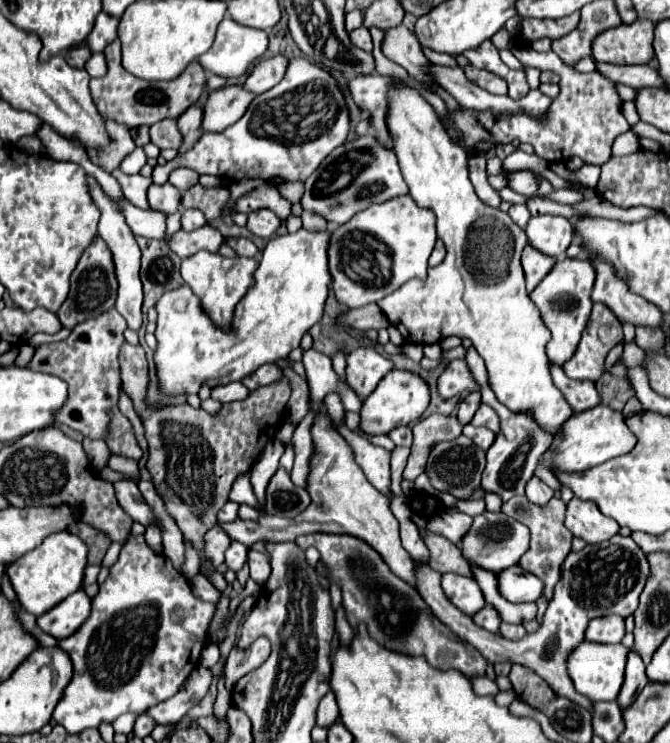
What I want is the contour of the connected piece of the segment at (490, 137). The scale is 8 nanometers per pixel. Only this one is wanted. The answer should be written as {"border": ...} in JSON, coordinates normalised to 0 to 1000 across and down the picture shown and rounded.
{"border":[[[770,61],[763,69],[781,87],[807,97],[825,96],[837,104],[837,125],[831,133],[825,133],[816,163],[801,166],[790,155],[727,155],[718,149],[688,147],[685,152],[673,152],[673,166],[661,163],[676,190],[682,192],[682,179],[691,179],[697,198],[709,198],[715,187],[727,187],[733,192],[763,192],[772,187],[778,192],[793,192],[799,198],[799,209],[819,219],[864,211],[873,219],[900,222],[912,211],[912,195],[921,182],[942,174],[930,157],[930,133],[921,125],[921,114],[891,93],[882,98],[858,96],[858,90],[842,85],[825,69],[804,71],[791,62],[781,66],[781,62]]]}

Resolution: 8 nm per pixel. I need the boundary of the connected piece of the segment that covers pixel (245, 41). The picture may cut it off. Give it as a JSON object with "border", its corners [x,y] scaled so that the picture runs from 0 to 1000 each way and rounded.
{"border":[[[336,23],[327,36],[324,36],[324,47],[321,47],[321,58],[315,61],[315,66],[300,74],[294,79],[294,85],[312,96],[312,98],[321,98],[327,104],[360,104],[372,87],[378,87],[399,66],[399,44],[390,42],[390,39],[375,39],[375,36],[363,36],[357,31],[351,31],[348,26]]]}

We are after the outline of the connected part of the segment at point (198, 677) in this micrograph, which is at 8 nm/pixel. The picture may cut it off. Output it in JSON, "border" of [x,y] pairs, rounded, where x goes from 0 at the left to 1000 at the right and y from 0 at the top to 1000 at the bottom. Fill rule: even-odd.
{"border":[[[300,895],[291,898],[291,903],[279,911],[279,919],[273,919],[273,925],[255,941],[225,952],[225,957],[219,957],[219,962],[231,973],[267,970],[309,933],[312,919],[315,919],[315,903]]]}

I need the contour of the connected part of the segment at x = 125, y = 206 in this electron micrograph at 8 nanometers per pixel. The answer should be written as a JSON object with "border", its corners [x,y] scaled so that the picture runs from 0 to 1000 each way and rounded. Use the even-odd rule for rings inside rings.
{"border":[[[181,271],[181,284],[201,316],[225,319],[225,322],[243,322],[246,319],[246,297],[249,287],[228,284],[228,281],[207,281],[193,271]]]}

